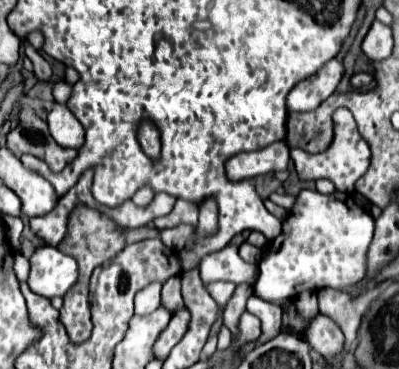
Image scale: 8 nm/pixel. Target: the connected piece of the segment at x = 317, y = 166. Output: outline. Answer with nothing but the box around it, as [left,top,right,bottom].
[290,109,370,193]

